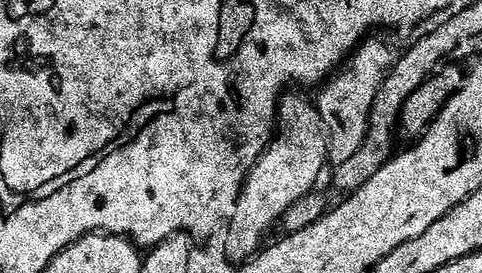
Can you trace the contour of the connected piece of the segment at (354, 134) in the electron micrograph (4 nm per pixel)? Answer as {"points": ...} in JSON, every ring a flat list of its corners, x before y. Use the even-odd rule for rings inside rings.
{"points":[[371,35,318,90,317,104,327,128,327,160,332,166,346,163,365,143,371,112,375,110,375,102,379,100,380,92,396,64,394,47,382,41,379,35]]}

